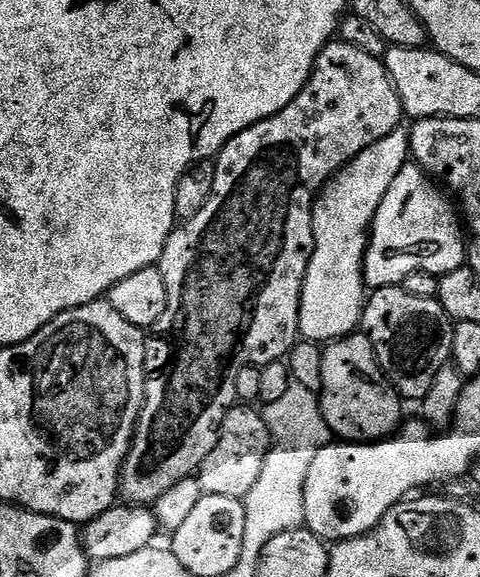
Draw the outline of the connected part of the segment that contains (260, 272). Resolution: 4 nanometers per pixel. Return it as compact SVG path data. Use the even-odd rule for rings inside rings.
M331 39L320 51L320 55L314 64L314 72L310 74L308 83L280 111L275 117L267 121L256 123L248 127L240 135L236 135L226 144L214 161L216 171L216 183L212 183L212 199L204 203L204 211L196 215L196 219L179 224L171 233L168 243L162 252L160 268L164 275L164 283L168 289L168 307L164 315L160 315L158 322L152 327L152 340L149 342L149 357L146 362L146 403L142 407L142 414L138 416L138 428L134 430L134 441L130 444L130 450L126 461L122 464L120 474L120 493L131 505L143 507L153 506L180 479L188 479L197 474L199 467L208 459L208 451L216 447L218 432L222 430L222 420L226 418L227 409L234 408L238 392L234 384L238 373L251 367L265 367L274 361L281 361L289 354L290 350L298 344L300 334L298 332L298 320L300 319L300 299L304 279L308 271L310 256L314 250L314 236L312 235L312 215L314 214L314 200L334 174L350 162L360 151L372 147L380 139L392 135L392 131L403 124L404 114L400 95L392 83L392 79L386 70L383 58L368 55L368 51L360 51L360 47L350 45L341 39Z

